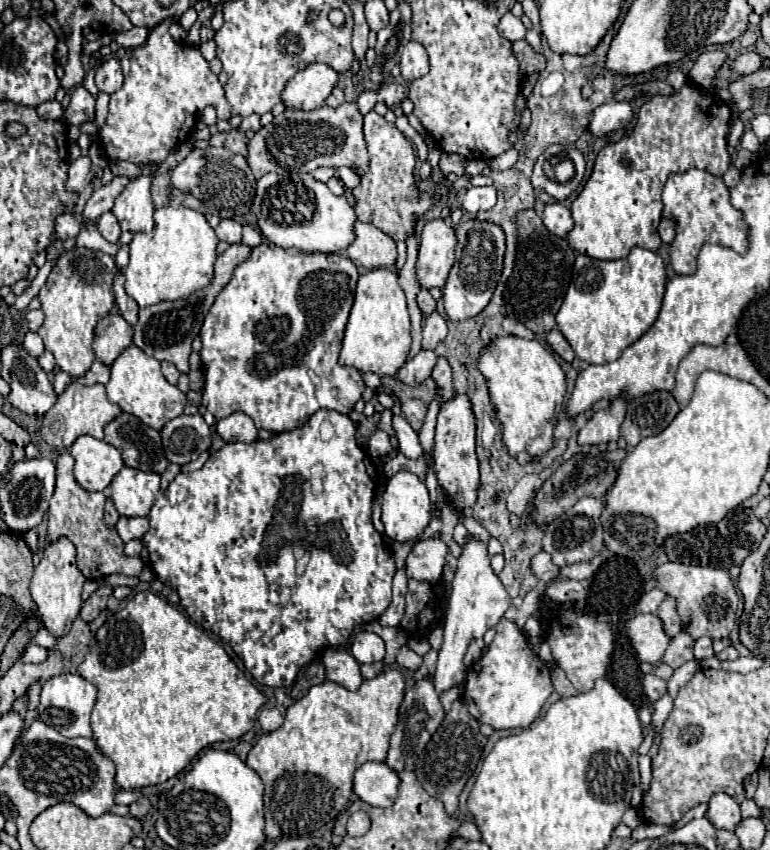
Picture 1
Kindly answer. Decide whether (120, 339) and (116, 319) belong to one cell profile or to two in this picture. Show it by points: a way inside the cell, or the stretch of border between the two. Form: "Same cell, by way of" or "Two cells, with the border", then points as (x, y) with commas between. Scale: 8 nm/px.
Same cell, by way of (121, 338)

